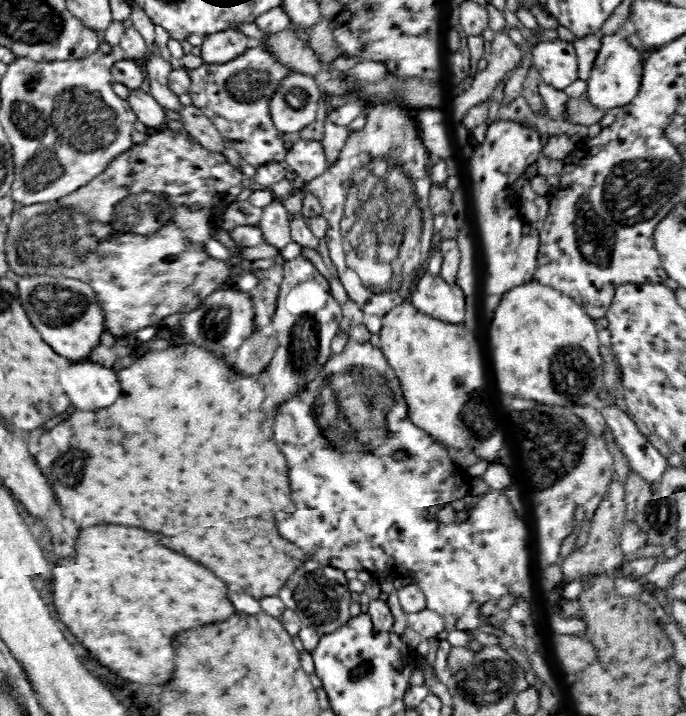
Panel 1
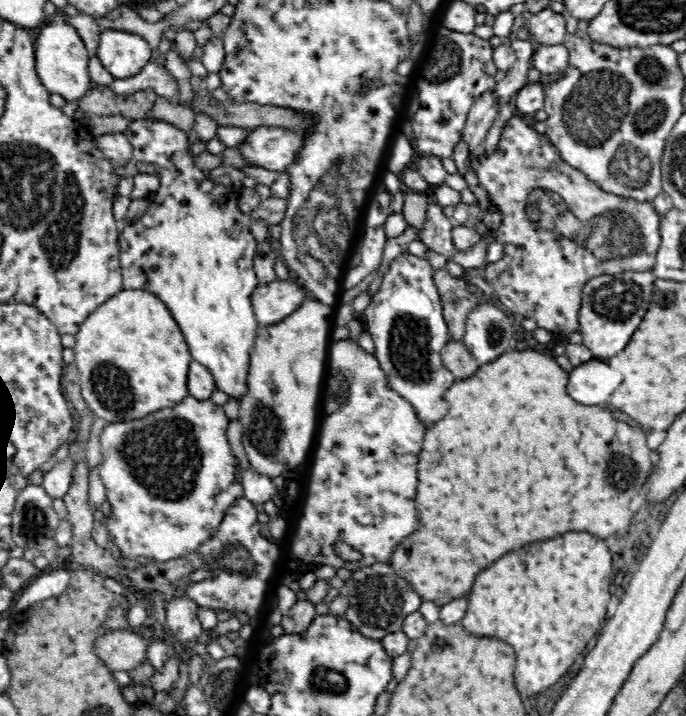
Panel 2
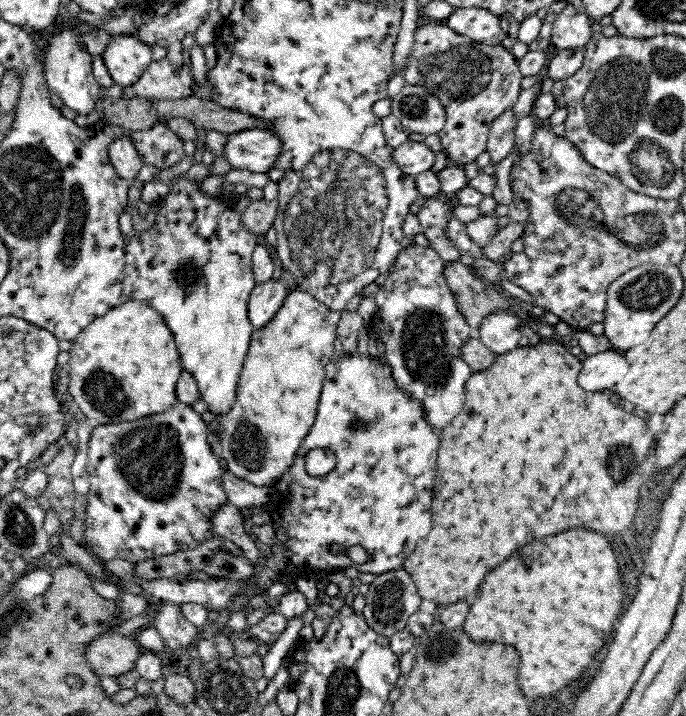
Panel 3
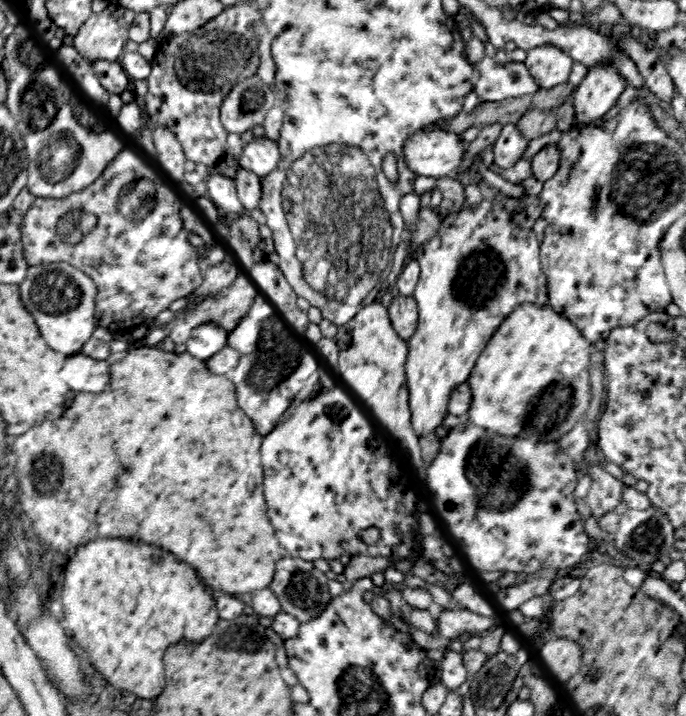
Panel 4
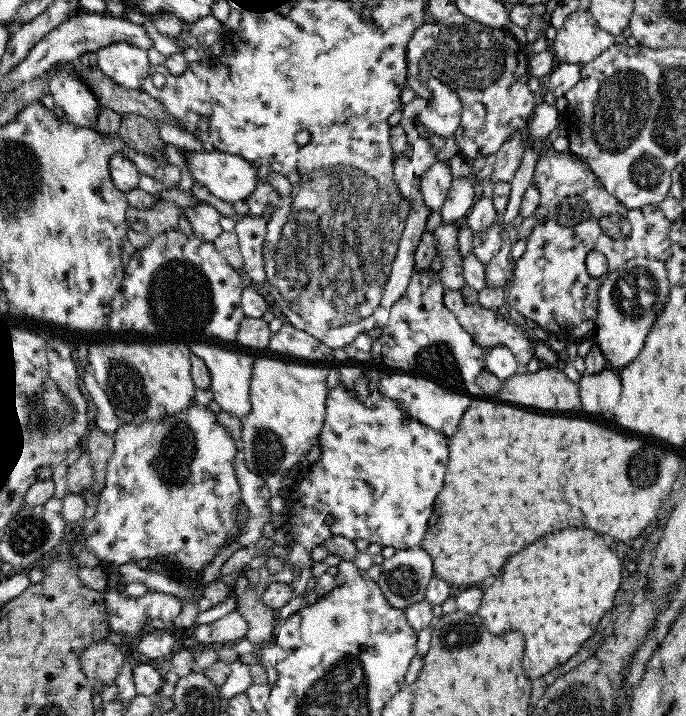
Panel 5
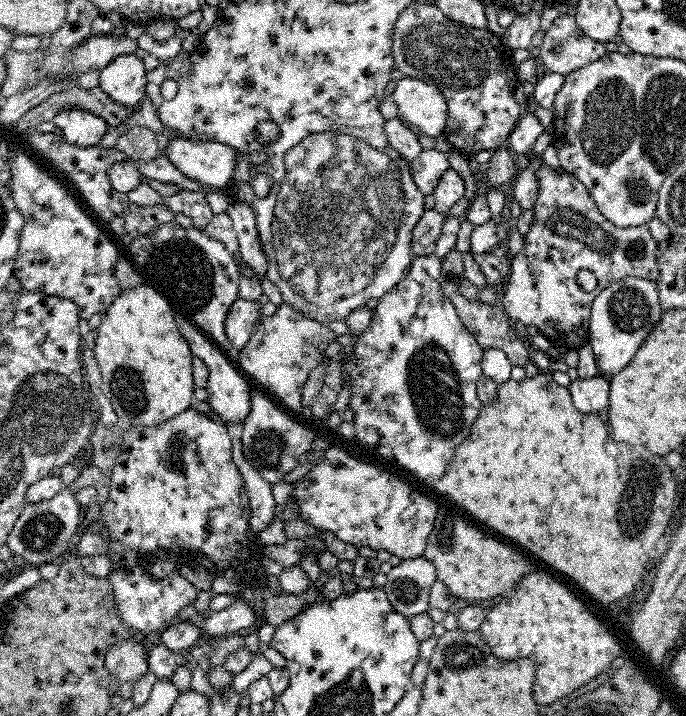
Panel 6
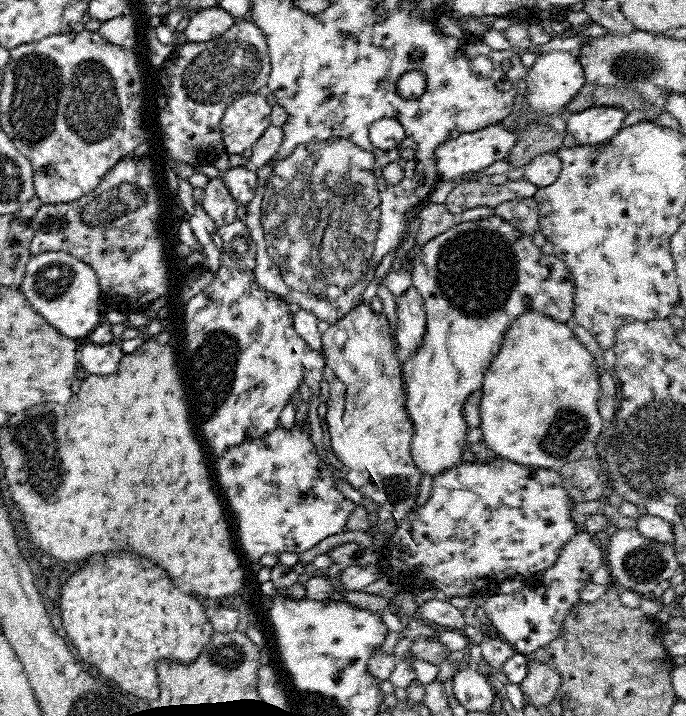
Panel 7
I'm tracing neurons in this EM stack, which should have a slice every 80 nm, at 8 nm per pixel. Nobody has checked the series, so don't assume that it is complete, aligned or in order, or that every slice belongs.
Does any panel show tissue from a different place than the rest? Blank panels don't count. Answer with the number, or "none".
none

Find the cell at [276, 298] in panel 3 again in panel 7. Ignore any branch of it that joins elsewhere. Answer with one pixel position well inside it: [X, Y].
[409, 326]

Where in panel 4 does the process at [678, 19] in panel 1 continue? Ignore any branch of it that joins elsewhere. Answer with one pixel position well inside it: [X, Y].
[657, 15]

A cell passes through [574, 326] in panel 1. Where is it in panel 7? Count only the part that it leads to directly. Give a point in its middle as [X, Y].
[539, 404]

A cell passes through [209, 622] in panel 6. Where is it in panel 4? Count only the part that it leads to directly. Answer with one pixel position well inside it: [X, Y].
[452, 623]

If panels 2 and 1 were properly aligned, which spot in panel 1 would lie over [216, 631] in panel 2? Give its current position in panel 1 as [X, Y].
[507, 621]

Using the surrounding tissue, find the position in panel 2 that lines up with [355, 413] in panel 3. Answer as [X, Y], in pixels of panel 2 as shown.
[336, 405]

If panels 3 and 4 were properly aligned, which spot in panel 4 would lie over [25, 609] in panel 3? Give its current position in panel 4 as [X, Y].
[650, 602]

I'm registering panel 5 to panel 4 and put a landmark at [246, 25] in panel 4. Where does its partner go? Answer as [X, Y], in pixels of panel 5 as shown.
[426, 45]

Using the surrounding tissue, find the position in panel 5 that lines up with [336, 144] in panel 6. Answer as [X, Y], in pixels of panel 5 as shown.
[347, 172]

